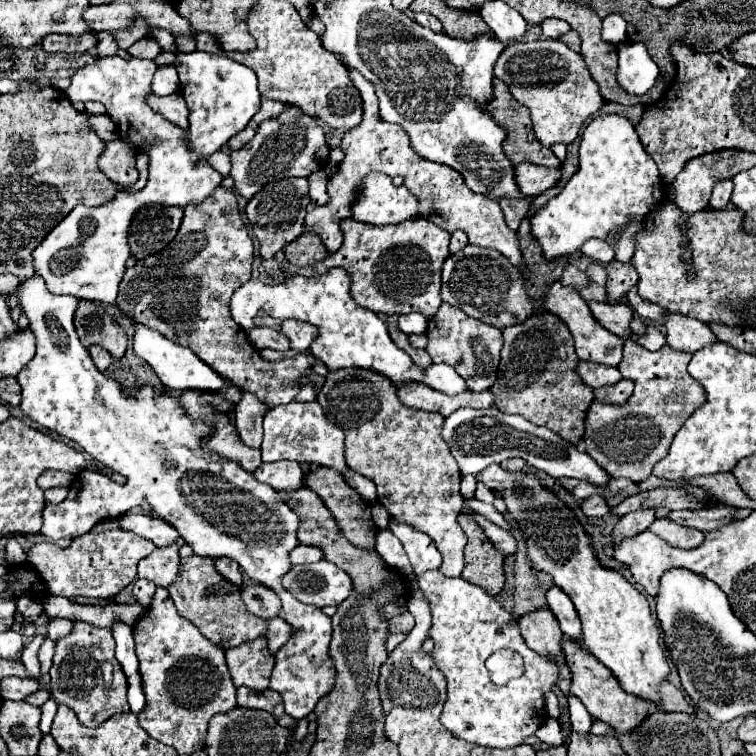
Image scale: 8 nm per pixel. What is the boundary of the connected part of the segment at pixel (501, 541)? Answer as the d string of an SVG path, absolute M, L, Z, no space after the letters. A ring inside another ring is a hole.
M463 507L463 511L465 511L465 513L475 515L475 517L477 517L477 521L479 521L479 523L483 523L483 529L485 529L485 533L487 533L489 541L493 541L493 543L495 543L495 547L497 547L499 551L503 551L503 555L513 555L513 553L517 551L515 539L513 539L505 529L497 527L495 523L491 523L491 521L489 521L489 519L485 519L483 515L473 513L473 511L471 511L471 509L467 509L467 507Z

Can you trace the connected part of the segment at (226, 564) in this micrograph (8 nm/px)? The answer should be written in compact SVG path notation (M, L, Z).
M215 559L215 567L225 579L229 579L235 585L241 585L241 567L235 565L235 561L231 561L231 559Z

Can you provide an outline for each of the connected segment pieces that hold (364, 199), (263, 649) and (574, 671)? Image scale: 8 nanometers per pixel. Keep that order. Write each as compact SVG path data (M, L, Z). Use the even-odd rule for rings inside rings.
M371 173L353 207L353 219L389 225L417 217L417 199L401 185L395 187L383 173Z
M259 637L239 647L231 647L225 651L225 655L235 687L245 685L255 691L263 691L269 687L275 657L267 649L267 639Z
M563 639L561 649L565 655L565 663L571 671L571 695L579 697L581 703L587 707L587 711L595 719L605 721L605 723L613 725L617 731L627 733L627 731L631 731L631 727L637 727L647 717L649 703L643 703L643 699L623 691L623 687L619 687L619 681L615 679L615 675L611 675L611 671L605 665L601 665L595 659L595 655L585 651L579 641Z

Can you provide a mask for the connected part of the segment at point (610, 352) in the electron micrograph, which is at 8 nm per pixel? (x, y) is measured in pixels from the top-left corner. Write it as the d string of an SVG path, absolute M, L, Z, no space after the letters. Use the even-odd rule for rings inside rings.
M561 281L551 283L551 287L547 287L547 291L543 293L543 305L547 311L559 315L565 321L565 325L569 327L569 331L575 339L575 349L577 349L577 355L581 361L603 363L603 365L611 365L611 367L619 365L621 353L623 353L623 339L619 339L617 335L613 335L611 331L607 331L605 327L601 327L595 321L587 303L579 297L575 287L565 287Z

